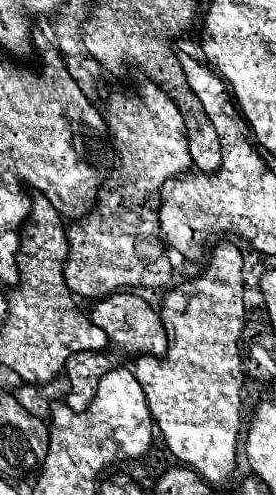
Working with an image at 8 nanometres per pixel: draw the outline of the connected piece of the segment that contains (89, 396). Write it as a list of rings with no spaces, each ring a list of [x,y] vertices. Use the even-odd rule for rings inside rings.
[[[113,294],[113,296],[105,298],[105,300],[101,300],[91,310],[91,320],[93,320],[93,324],[97,324],[99,328],[105,330],[105,334],[109,338],[109,344],[107,344],[107,350],[77,352],[75,356],[69,356],[69,360],[65,362],[69,380],[73,384],[73,388],[71,388],[69,396],[65,398],[65,402],[73,412],[85,412],[87,410],[87,406],[93,402],[93,398],[97,394],[99,378],[105,372],[115,370],[119,366],[125,366],[127,362],[133,362],[139,352],[153,354],[157,358],[167,354],[167,332],[165,332],[165,328],[161,324],[161,318],[139,296]]]

